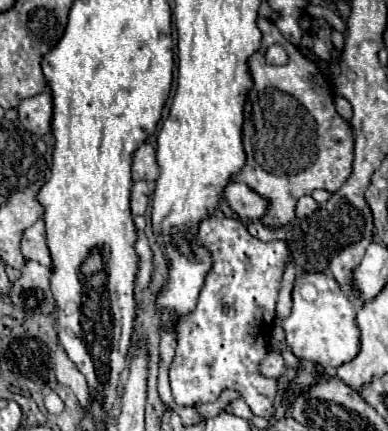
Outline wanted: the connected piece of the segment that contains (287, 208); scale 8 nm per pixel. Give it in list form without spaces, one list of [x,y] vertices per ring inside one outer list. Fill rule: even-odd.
[[[257,17],[257,27],[263,33],[263,41],[259,51],[253,53],[247,61],[253,79],[253,87],[245,99],[245,121],[243,121],[243,149],[247,155],[247,163],[239,173],[233,175],[233,181],[249,185],[255,193],[259,193],[267,201],[267,213],[261,219],[267,227],[283,227],[295,221],[295,203],[299,197],[309,195],[315,189],[337,191],[347,181],[347,177],[351,175],[351,161],[353,161],[353,133],[349,125],[337,115],[329,93],[329,85],[325,83],[319,69],[315,69],[315,63],[287,39],[283,43],[283,35],[279,33],[273,21]],[[273,43],[279,43],[289,51],[287,65],[275,67],[265,63],[265,49]]]

